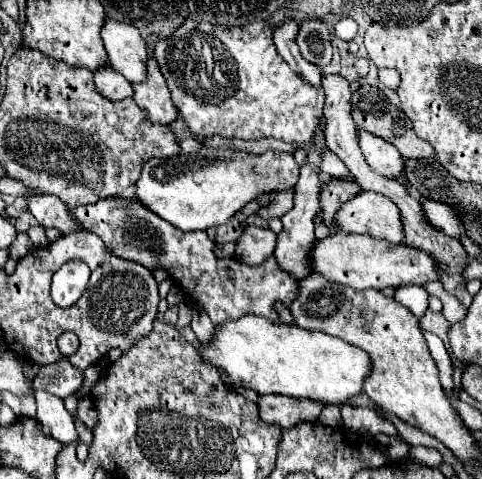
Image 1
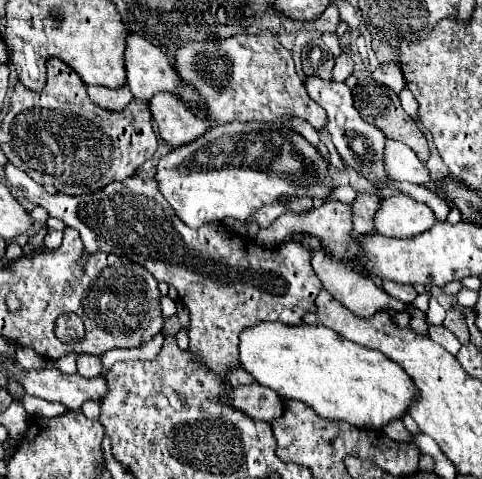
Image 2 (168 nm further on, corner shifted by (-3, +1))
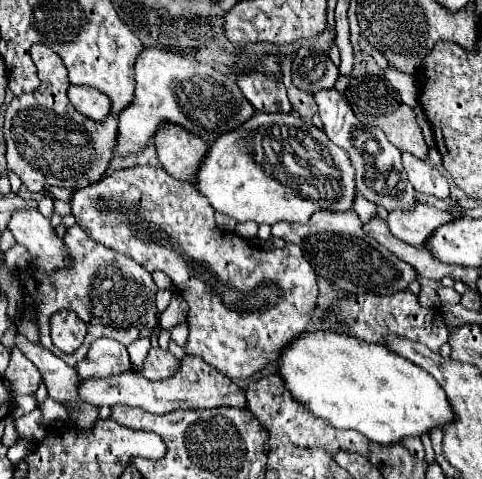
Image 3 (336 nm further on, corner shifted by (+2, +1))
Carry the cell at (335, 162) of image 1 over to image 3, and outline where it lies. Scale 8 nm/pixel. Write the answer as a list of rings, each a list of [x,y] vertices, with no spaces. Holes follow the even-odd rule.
[[[252,72],[238,76],[236,84],[258,112],[292,112],[292,104],[286,96],[282,80],[274,80],[266,74]]]

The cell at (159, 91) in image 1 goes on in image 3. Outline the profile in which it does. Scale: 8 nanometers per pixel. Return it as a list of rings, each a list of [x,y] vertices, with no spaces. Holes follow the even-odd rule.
[[[162,124],[154,140],[164,170],[170,172],[170,176],[178,176],[178,180],[196,184],[196,174],[206,158],[208,144],[174,124]]]

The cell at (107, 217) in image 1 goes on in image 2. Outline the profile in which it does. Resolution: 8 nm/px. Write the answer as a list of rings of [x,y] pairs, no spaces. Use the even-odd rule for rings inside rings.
[[[5,164],[5,176],[9,186],[23,192],[23,196],[45,208],[49,216],[59,218],[65,222],[65,226],[71,226],[79,230],[85,250],[79,258],[79,266],[85,268],[87,260],[95,252],[107,252],[115,256],[125,256],[141,266],[145,266],[157,280],[167,282],[179,292],[179,298],[185,302],[185,306],[191,312],[191,326],[189,326],[189,350],[199,356],[217,376],[225,378],[225,372],[239,366],[239,334],[243,328],[255,326],[263,320],[277,320],[283,324],[301,324],[301,316],[305,312],[315,312],[315,296],[319,294],[319,288],[323,284],[315,276],[309,252],[303,248],[299,240],[289,240],[277,248],[265,248],[257,244],[251,238],[243,238],[235,234],[233,230],[225,228],[219,222],[205,224],[201,228],[189,228],[185,226],[173,212],[173,208],[167,204],[167,200],[159,194],[157,182],[141,180],[137,176],[127,178],[125,182],[113,182],[107,184],[103,190],[87,194],[87,196],[67,196],[67,194],[47,194],[41,184],[33,182],[23,170]]]

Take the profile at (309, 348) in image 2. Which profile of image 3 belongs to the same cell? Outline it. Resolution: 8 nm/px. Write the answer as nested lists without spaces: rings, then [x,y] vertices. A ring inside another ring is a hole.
[[[306,332],[280,352],[276,368],[292,396],[314,416],[334,428],[356,430],[384,446],[404,438],[420,438],[436,426],[456,420],[446,392],[420,366],[382,344],[370,344],[348,334]]]

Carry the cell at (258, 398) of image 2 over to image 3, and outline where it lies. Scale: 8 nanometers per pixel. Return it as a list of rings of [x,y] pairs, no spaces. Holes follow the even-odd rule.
[[[184,356],[180,370],[174,376],[160,382],[146,380],[138,372],[124,372],[100,380],[96,378],[84,380],[80,384],[80,396],[96,406],[126,404],[126,406],[138,406],[152,414],[166,414],[178,408],[196,410],[196,408],[218,408],[218,406],[234,406],[234,408],[246,406],[244,390],[228,376],[222,376],[222,372],[218,372],[216,368],[210,368],[204,360],[198,360],[198,356]]]

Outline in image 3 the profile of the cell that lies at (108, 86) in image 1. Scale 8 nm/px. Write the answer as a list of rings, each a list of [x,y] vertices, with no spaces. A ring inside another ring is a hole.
[[[70,86],[68,100],[90,120],[102,122],[110,114],[110,100],[100,90],[94,90],[90,86]]]

